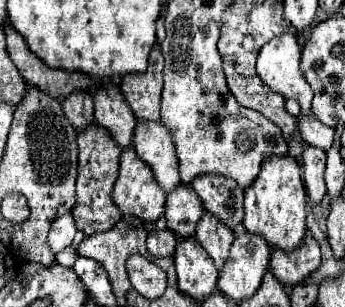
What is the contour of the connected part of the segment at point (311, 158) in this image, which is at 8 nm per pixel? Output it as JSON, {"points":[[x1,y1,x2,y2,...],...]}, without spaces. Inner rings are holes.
{"points":[[313,145,303,147,303,181,307,187,307,195,311,205,317,205,325,195,325,151]]}

